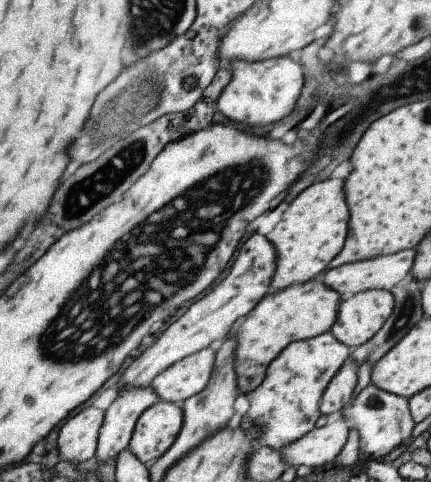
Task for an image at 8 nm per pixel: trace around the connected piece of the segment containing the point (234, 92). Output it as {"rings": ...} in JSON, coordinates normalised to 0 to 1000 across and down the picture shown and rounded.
{"rings":[[[666,114],[587,129],[545,122],[534,129],[529,145],[536,149],[534,170],[503,205],[503,224],[536,253],[573,261],[615,261],[643,253],[680,228],[703,160],[694,131]]]}

